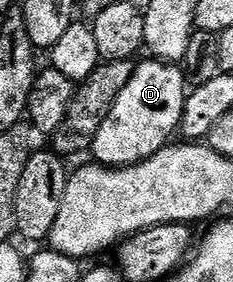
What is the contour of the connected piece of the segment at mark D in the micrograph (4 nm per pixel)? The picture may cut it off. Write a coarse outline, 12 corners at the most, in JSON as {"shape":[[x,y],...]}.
{"shape":[[169,61],[135,64],[96,131],[111,169],[171,144],[188,96]]}

